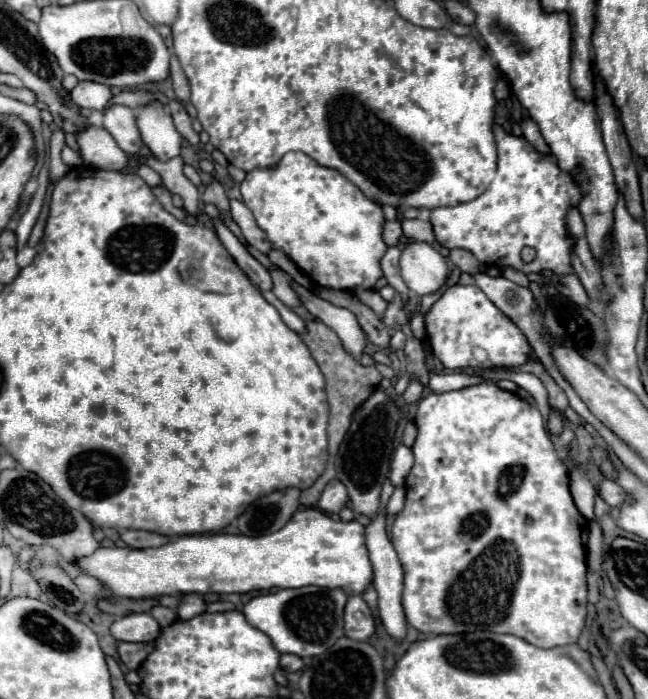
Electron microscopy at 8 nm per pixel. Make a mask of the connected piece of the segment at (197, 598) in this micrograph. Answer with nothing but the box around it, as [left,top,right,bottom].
[179,595,205,621]

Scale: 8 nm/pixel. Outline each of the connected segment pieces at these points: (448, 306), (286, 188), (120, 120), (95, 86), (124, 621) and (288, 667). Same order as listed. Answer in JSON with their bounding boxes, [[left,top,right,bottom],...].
[[425,285,531,369],[241,151,387,291],[103,105,143,153],[71,81,113,109],[111,613,159,643],[279,655,303,673]]

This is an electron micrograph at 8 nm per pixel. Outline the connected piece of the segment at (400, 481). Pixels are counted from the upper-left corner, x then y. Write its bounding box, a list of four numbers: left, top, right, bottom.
[389,443,413,487]

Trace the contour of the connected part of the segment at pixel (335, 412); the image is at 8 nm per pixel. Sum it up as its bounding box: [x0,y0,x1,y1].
[301,321,383,507]

